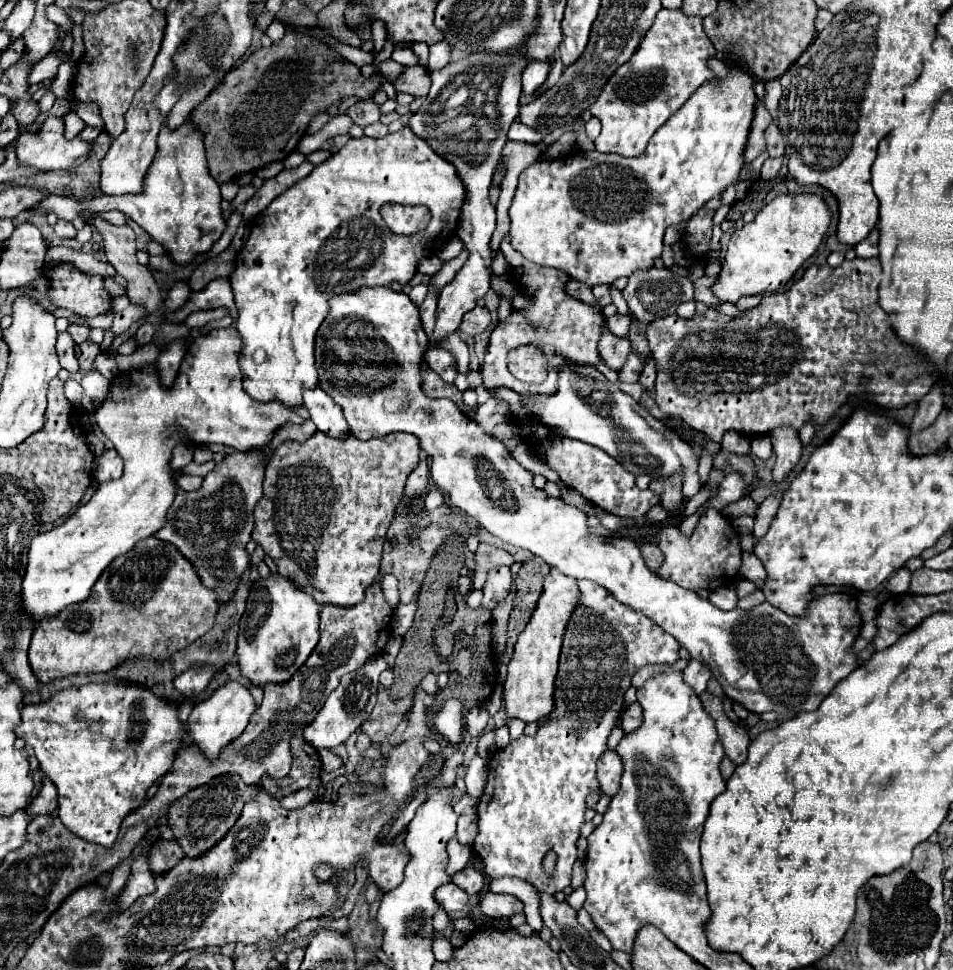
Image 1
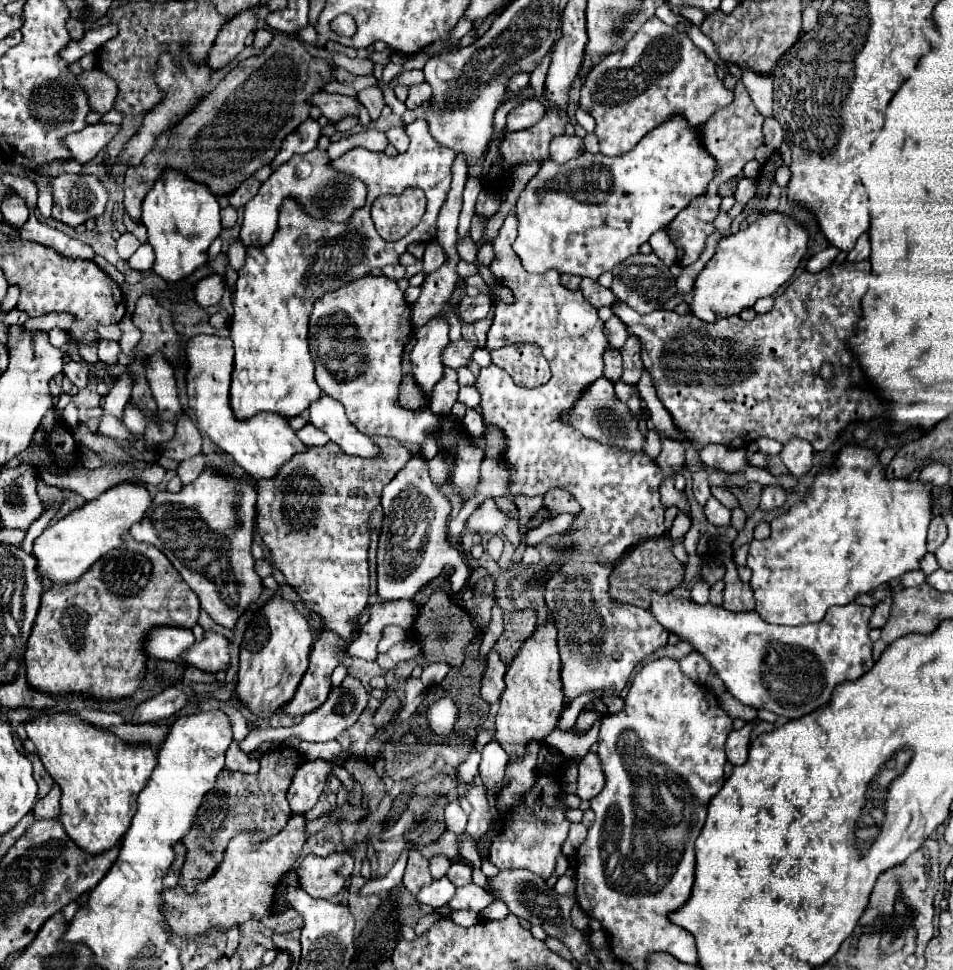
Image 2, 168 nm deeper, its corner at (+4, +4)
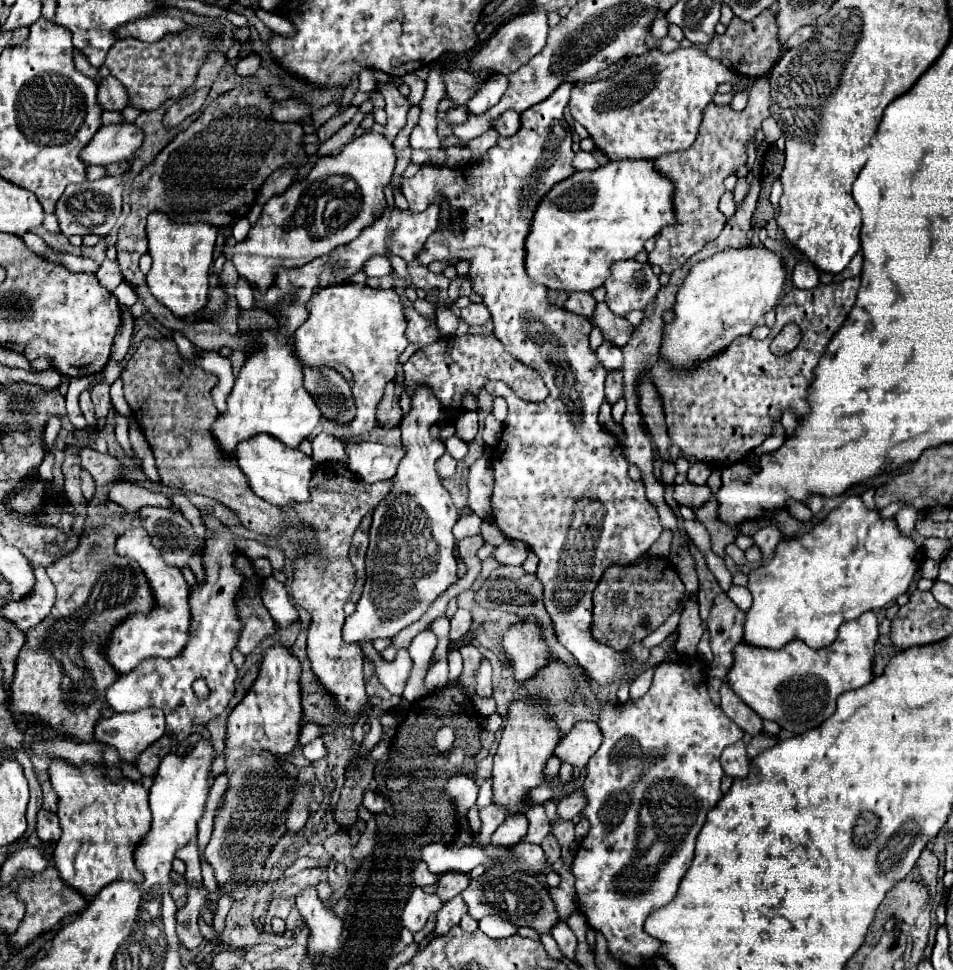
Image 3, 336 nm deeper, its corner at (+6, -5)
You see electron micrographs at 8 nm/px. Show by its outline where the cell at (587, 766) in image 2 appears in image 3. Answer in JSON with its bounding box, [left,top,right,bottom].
[558,790,586,820]

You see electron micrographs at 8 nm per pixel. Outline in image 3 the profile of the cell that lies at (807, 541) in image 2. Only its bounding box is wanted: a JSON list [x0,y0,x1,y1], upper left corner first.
[744,494,918,648]

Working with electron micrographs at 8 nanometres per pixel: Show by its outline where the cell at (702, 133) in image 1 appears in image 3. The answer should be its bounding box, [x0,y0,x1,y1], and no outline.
[524,160,674,292]

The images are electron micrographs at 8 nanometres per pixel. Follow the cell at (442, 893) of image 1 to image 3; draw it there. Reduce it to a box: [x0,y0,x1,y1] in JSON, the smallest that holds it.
[402,888,444,932]

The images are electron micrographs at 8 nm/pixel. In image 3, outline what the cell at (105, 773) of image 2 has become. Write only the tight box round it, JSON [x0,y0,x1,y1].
[48,758,152,900]

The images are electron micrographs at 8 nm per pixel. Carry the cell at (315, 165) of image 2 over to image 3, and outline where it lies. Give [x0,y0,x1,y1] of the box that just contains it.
[222,132,396,288]

